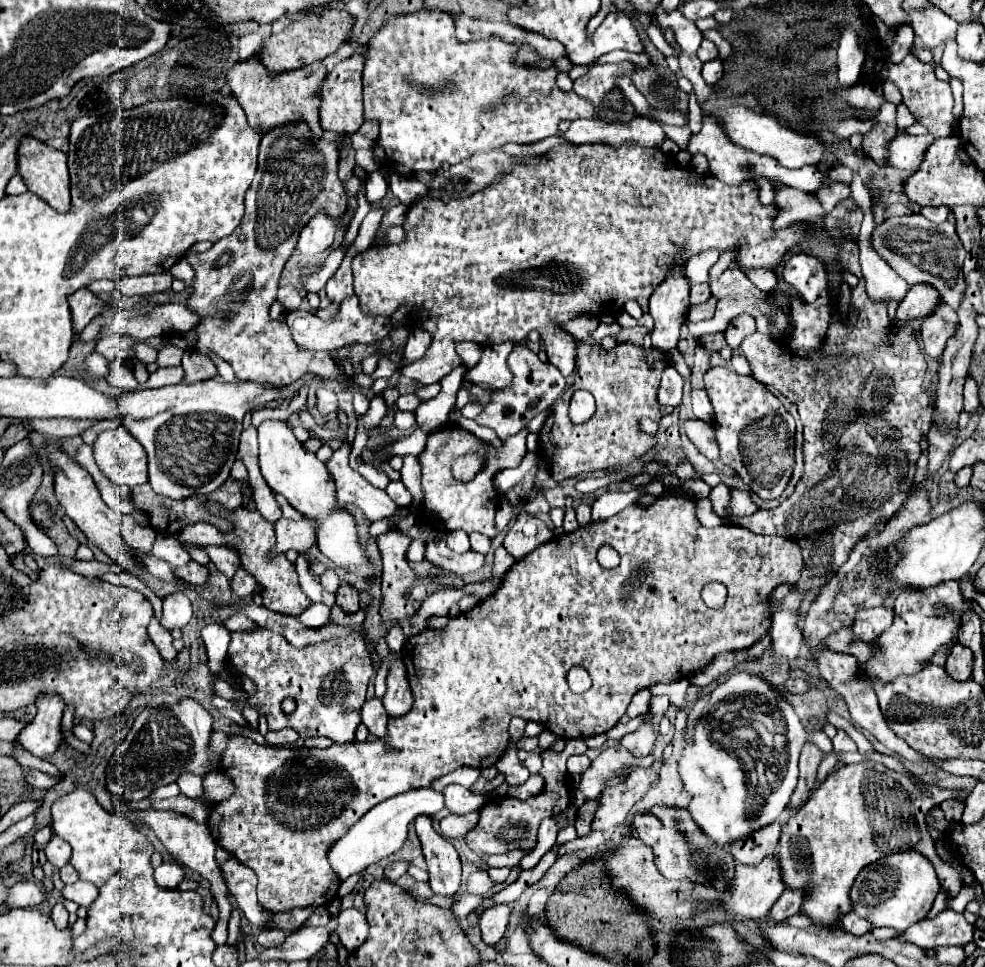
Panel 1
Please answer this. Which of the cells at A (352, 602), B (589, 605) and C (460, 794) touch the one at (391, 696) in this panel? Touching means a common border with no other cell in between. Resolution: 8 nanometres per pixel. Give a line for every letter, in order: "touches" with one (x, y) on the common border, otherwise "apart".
A: apart
B: touches (411, 692)
C: apart

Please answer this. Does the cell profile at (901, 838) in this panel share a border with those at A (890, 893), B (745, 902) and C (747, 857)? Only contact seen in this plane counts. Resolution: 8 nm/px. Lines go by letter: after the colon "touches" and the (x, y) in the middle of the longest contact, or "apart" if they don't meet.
A: touches (890, 854)
B: touches (780, 870)
C: touches (778, 840)

